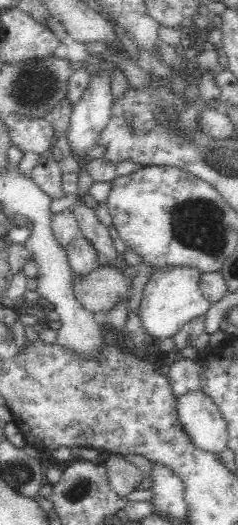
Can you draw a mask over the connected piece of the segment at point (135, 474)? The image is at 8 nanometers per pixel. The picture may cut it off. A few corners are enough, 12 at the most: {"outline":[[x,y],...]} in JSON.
{"outline":[[120,454],[103,463],[111,488],[126,496],[145,476]]}

